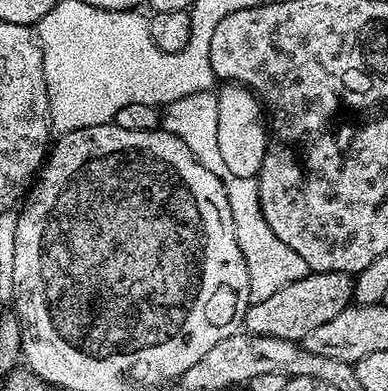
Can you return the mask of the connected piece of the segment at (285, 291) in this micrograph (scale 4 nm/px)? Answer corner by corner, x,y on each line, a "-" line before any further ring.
310,272
302,280
287,285
264,301
251,303
245,318
245,329
251,334
268,335
276,339
303,341
321,324
338,316
351,305
354,295
353,277
346,273

